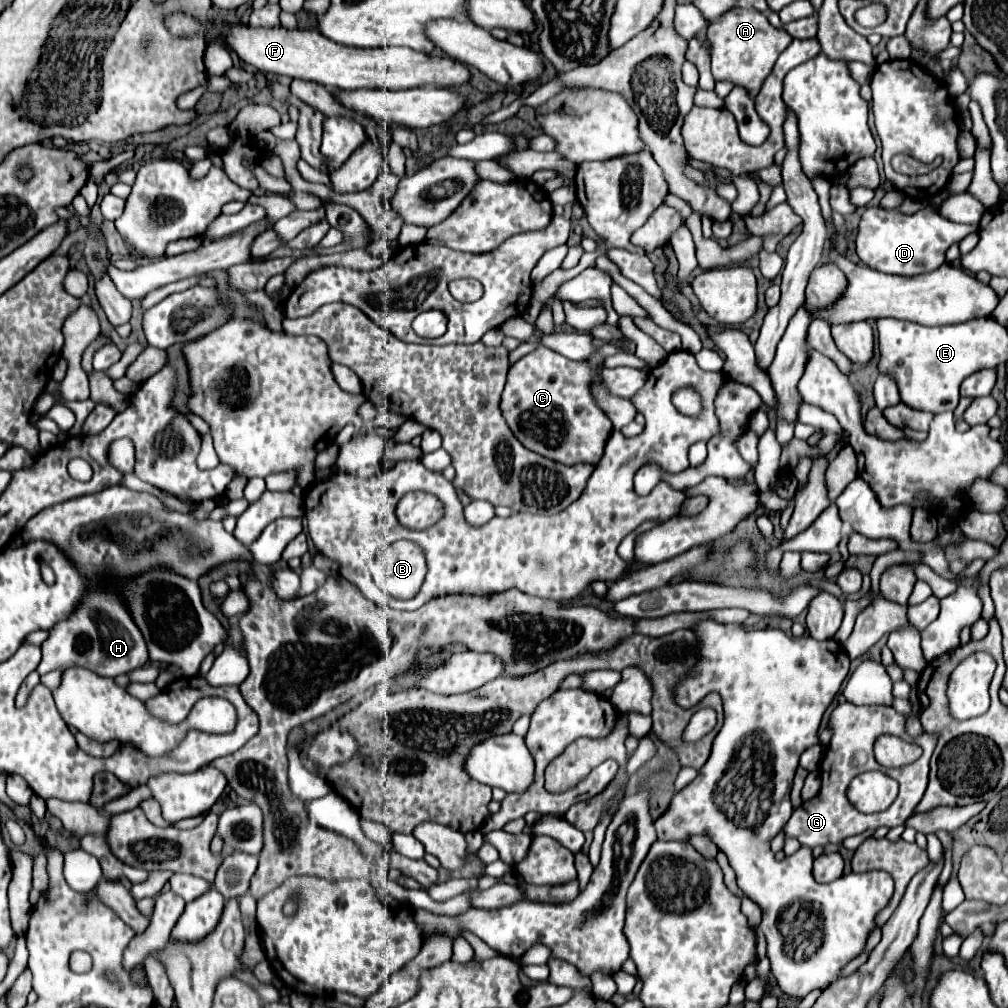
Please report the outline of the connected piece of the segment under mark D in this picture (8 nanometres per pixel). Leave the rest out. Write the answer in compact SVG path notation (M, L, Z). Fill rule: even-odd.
M946 188L940 190L924 208L910 216L896 210L884 210L880 206L868 206L860 218L856 234L858 258L878 272L898 276L918 276L942 266L946 250L970 232L978 230L976 226L954 224L938 214L938 204L942 204L948 196L950 192Z

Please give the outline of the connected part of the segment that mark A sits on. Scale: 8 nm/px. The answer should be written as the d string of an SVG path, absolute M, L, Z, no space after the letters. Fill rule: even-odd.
M734 6L722 18L714 20L708 26L706 36L712 46L710 56L714 80L730 80L736 86L744 86L750 90L752 98L758 94L762 82L772 72L780 52L792 42L792 36L786 30L774 28L762 12L746 6Z

